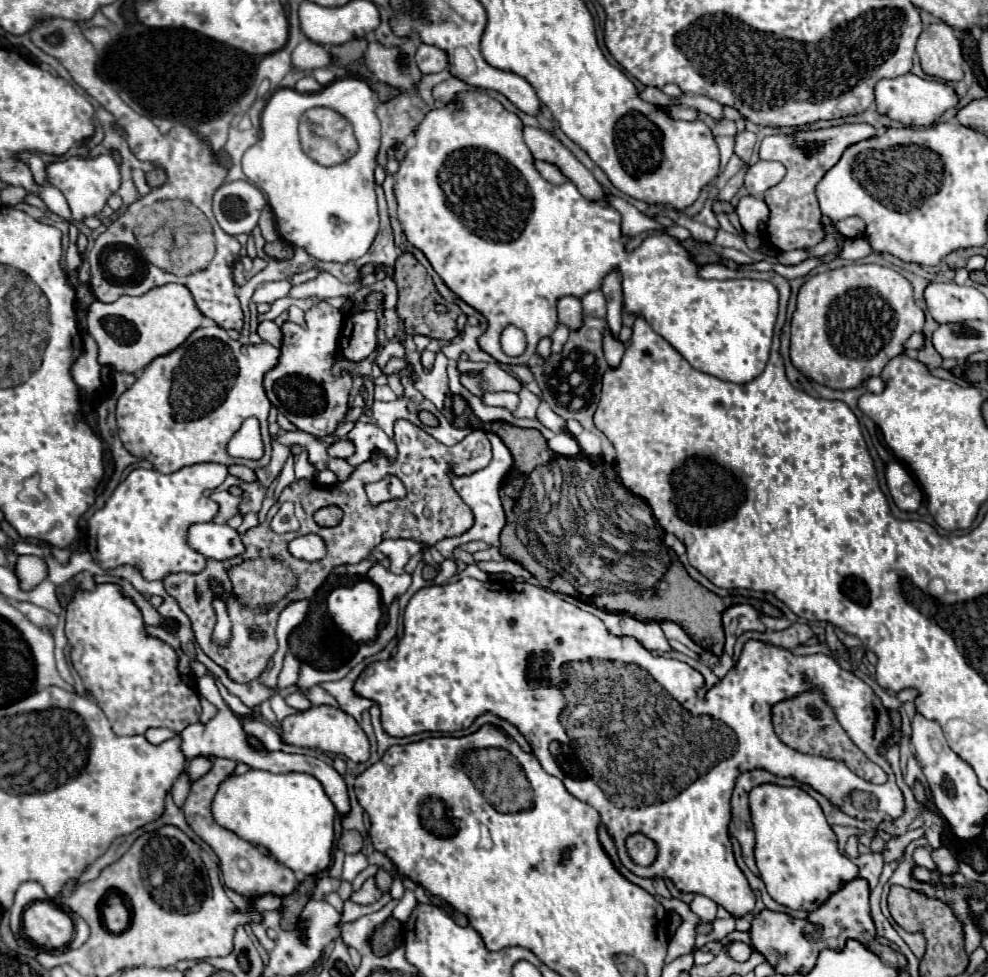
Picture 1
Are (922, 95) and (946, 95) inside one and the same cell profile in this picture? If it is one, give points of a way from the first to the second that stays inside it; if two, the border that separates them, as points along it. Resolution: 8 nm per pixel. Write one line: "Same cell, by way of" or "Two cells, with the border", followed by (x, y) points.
Same cell, by way of (934, 99)

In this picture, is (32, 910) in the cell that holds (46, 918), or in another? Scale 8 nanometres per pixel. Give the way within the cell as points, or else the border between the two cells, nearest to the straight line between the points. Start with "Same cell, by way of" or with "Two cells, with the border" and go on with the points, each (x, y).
Same cell, by way of (39, 912)

